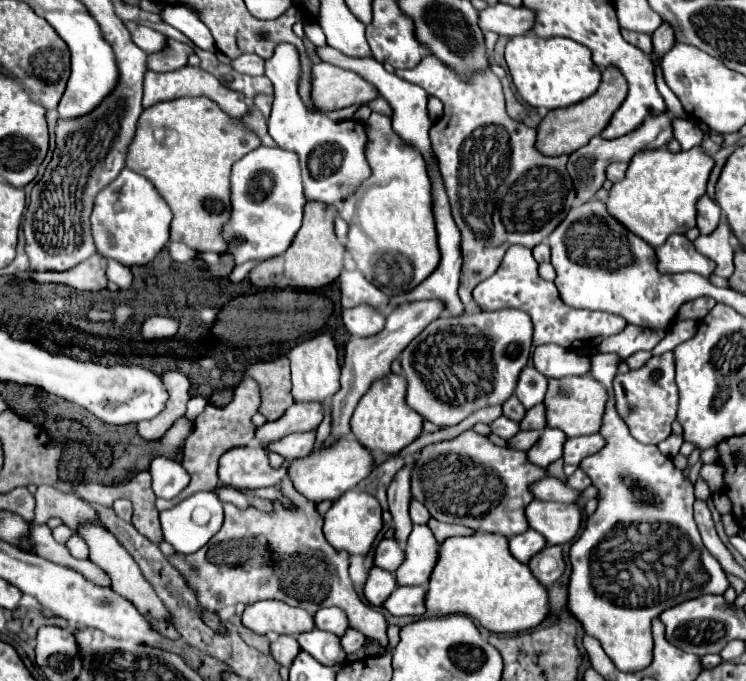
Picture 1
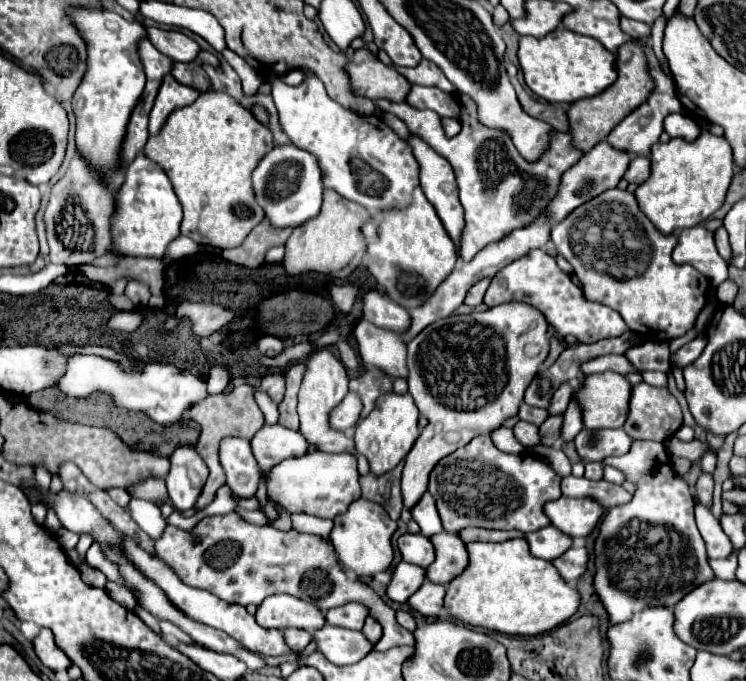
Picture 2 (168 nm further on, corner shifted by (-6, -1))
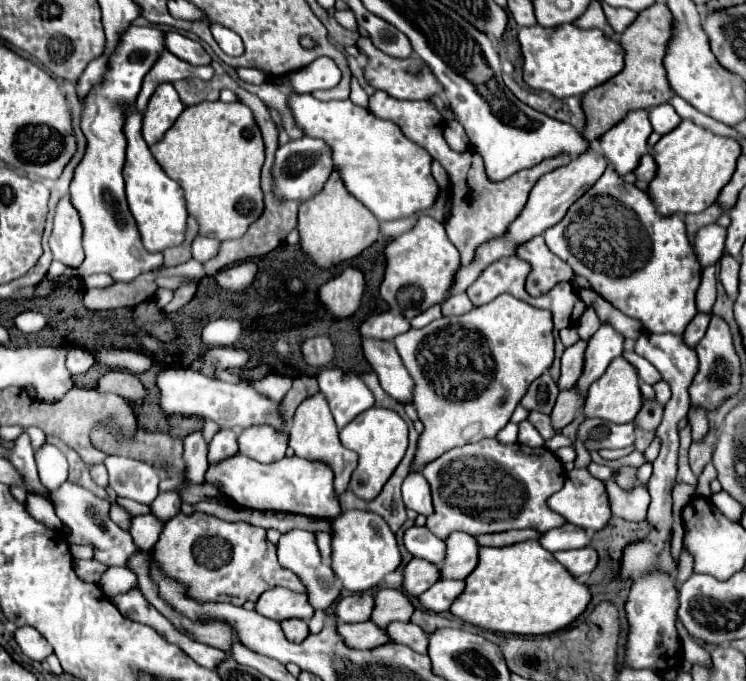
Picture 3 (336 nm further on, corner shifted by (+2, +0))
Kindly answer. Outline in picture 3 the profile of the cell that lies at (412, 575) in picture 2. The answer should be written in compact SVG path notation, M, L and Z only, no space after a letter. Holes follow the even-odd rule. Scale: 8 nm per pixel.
M412 558L406 566L404 566L404 580L402 580L402 592L408 596L420 596L424 590L428 590L436 580L440 578L438 574L438 566L420 560L420 558Z

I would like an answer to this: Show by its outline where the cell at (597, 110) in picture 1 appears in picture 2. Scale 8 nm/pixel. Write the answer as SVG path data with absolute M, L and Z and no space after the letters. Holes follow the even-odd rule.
M628 41L616 51L616 67L618 67L618 79L600 95L580 99L572 103L568 109L568 119L570 119L570 133L574 139L574 145L582 151L590 151L596 143L604 141L608 133L638 105L642 105L650 93L654 91L654 79L650 77L648 69L648 59L638 41Z

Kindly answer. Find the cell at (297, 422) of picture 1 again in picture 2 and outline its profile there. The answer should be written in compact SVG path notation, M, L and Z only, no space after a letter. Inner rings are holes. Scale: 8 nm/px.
M348 391L348 395L344 397L342 403L332 411L330 425L338 431L348 431L348 429L356 427L360 413L362 413L362 401L360 401L358 393Z

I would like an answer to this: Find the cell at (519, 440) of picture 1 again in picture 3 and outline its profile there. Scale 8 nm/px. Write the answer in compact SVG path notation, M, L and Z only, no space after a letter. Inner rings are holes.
M574 388L562 390L558 394L558 400L556 400L554 410L550 414L550 420L554 424L554 430L560 432L566 424L570 424L574 420L574 416L576 416L578 408L582 408L582 406L584 406L584 398Z

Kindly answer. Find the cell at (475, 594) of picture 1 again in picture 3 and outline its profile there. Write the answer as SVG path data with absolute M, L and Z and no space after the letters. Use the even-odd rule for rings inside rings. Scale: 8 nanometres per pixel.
M534 540L506 548L480 546L478 566L464 584L466 588L462 596L454 600L450 612L468 624L504 634L538 636L556 632L578 618L590 602L588 586L576 582L562 564Z

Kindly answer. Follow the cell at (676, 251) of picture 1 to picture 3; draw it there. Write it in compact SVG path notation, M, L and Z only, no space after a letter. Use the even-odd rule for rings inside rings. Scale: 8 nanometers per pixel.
M708 224L702 226L696 234L694 234L694 254L698 256L698 262L702 268L714 266L718 262L718 258L724 252L724 240L726 240L726 230L720 228L718 224Z

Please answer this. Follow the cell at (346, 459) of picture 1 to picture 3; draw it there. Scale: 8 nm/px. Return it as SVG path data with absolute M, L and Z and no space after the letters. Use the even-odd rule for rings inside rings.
M232 456L220 464L210 464L206 472L206 482L216 482L222 486L224 494L242 508L250 510L274 510L290 512L314 518L336 518L340 510L338 496L334 496L334 472L324 464L314 464L312 460L302 460L298 456L286 456L272 464L260 464L248 456Z

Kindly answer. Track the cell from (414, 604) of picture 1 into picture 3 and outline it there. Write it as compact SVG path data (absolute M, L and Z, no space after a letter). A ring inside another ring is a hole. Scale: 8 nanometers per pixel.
M442 578L436 584L432 584L426 592L422 592L418 600L430 612L446 612L450 604L454 602L454 598L462 592L462 588L464 588L464 580L444 580Z

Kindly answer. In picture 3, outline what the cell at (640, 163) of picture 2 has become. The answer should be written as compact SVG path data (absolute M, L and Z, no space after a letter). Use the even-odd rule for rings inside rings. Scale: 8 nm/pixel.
M644 154L642 160L638 162L638 168L634 170L634 176L636 180L642 180L642 182L650 182L654 178L654 172L656 172L656 164L654 164L654 158L650 154Z

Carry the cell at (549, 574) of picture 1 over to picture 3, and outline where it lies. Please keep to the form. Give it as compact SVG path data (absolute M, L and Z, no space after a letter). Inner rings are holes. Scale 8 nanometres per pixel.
M578 548L578 550L564 550L556 552L554 558L572 574L572 576L582 576L590 574L598 562L598 554L594 548Z

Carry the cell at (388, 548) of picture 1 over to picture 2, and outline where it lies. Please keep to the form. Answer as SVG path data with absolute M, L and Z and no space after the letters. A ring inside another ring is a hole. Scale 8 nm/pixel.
M406 533L398 539L398 549L402 553L402 559L414 565L428 567L436 559L434 545L430 537L424 537L422 533Z

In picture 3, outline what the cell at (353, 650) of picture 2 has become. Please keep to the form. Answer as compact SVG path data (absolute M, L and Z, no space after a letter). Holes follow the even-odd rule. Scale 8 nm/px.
M374 622L338 624L336 632L342 636L344 644L354 650L370 650L388 642L386 630L380 630Z

